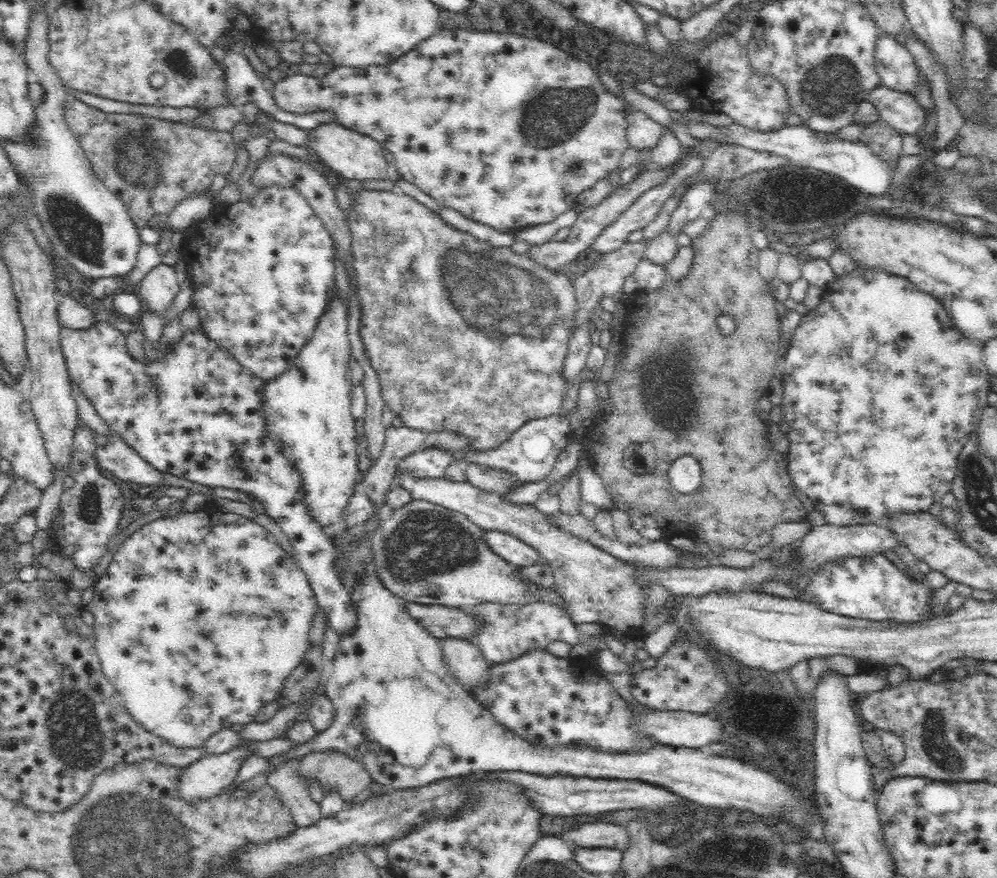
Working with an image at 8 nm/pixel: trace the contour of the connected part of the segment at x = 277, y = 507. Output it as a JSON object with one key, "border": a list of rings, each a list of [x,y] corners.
{"border":[[[96,321],[88,329],[74,329],[68,327],[61,327],[59,334],[59,343],[61,344],[61,351],[65,356],[65,362],[72,376],[73,380],[81,387],[81,390],[85,393],[87,398],[95,406],[97,413],[103,420],[110,426],[111,431],[119,432],[128,444],[138,452],[138,454],[146,459],[153,468],[156,468],[161,474],[171,473],[177,477],[186,479],[193,483],[199,483],[207,487],[223,487],[228,489],[235,489],[242,491],[246,494],[254,494],[254,497],[261,502],[262,508],[268,511],[270,517],[275,518],[277,524],[282,528],[283,534],[286,534],[291,546],[295,549],[296,559],[299,561],[299,565],[304,572],[307,572],[308,578],[311,580],[312,588],[315,589],[316,596],[318,597],[318,605],[328,613],[328,619],[330,626],[340,638],[351,638],[355,634],[359,627],[360,609],[356,606],[352,595],[348,589],[342,587],[334,569],[332,569],[332,560],[334,560],[333,544],[330,544],[322,534],[320,527],[316,523],[312,522],[312,519],[308,518],[308,514],[305,508],[301,507],[301,504],[297,503],[297,476],[293,473],[293,468],[290,468],[288,459],[284,459],[284,455],[280,455],[277,452],[276,443],[272,443],[272,439],[265,438],[264,425],[261,424],[260,407],[257,406],[257,390],[264,382],[260,379],[254,379],[248,371],[241,370],[240,364],[236,363],[236,360],[232,357],[228,357],[228,352],[220,349],[216,343],[210,341],[208,337],[204,336],[204,331],[197,333],[184,333],[183,339],[172,347],[172,350],[167,354],[160,354],[159,359],[156,362],[138,363],[132,361],[132,357],[128,354],[125,334],[122,334],[122,330],[112,326],[107,321]]]}

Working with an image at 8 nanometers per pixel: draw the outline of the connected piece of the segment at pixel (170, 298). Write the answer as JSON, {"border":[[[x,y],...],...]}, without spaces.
{"border":[[[164,263],[151,269],[139,283],[139,297],[146,302],[145,309],[156,314],[170,308],[180,291],[180,278],[177,268]]]}

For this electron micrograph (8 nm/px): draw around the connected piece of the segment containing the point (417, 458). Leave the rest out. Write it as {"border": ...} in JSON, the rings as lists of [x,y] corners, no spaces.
{"border":[[[426,445],[404,460],[416,476],[440,479],[446,476],[448,466],[456,460],[456,452],[441,446]]]}

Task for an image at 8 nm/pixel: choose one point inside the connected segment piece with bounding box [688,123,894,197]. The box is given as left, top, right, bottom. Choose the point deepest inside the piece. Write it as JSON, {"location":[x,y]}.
{"location":[853,162]}

